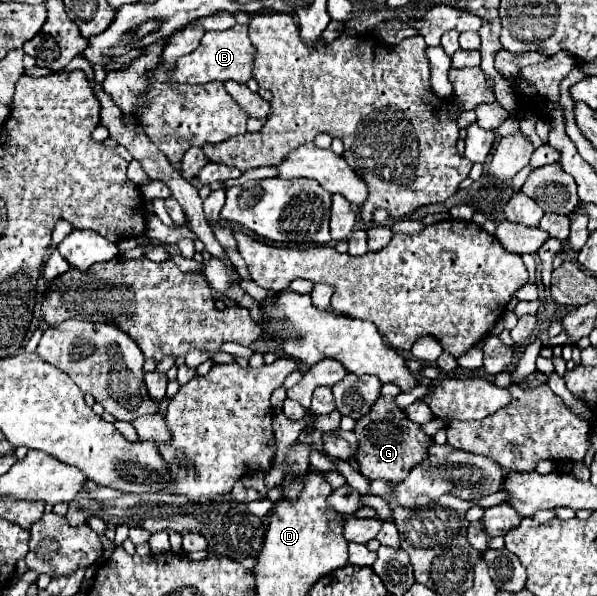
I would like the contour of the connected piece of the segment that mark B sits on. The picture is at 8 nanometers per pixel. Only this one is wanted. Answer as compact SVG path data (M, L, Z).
M236 25L228 31L208 31L200 41L200 47L190 55L184 55L176 61L176 67L164 77L172 83L210 83L210 81L236 81L246 83L252 77L252 61L254 61L254 47L248 37L246 25Z

